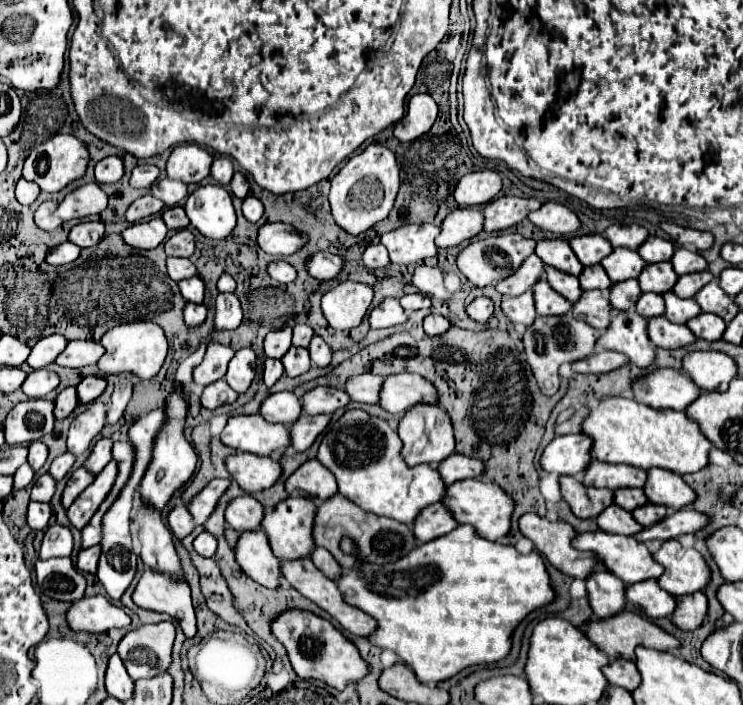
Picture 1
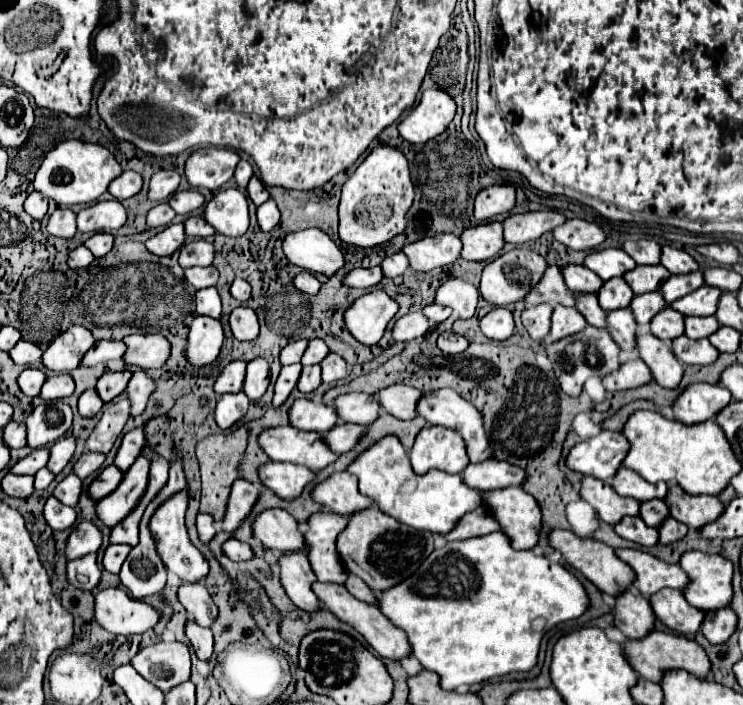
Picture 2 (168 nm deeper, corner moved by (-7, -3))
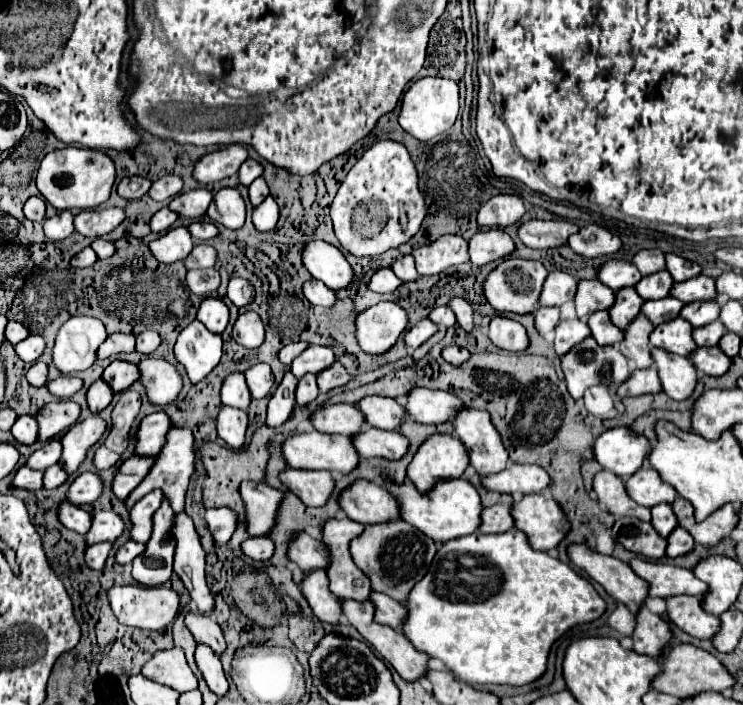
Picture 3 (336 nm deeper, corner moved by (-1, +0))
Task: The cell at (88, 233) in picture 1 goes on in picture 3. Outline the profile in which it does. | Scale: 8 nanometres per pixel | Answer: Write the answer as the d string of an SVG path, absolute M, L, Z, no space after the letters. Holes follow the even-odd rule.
M96 238L94 242L92 242L92 248L94 248L94 252L98 254L98 258L110 258L114 252L116 252L116 248L114 248L114 244L112 242L108 242L108 240L104 240L104 238Z

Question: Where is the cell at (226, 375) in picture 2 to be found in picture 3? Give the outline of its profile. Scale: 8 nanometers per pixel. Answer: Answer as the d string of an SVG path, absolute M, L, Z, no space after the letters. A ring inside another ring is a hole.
M240 372L230 374L230 378L226 378L226 382L222 384L222 404L240 408L240 410L248 410L250 400L252 400L252 396L246 386L244 374L240 374Z

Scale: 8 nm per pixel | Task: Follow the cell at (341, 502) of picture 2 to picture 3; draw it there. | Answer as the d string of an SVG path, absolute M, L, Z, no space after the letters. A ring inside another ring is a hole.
M356 480L342 496L340 506L344 514L360 524L384 524L400 520L398 500L376 482Z

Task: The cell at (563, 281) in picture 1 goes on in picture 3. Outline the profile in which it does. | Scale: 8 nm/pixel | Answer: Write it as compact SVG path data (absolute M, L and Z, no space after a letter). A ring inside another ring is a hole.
M598 312L592 314L588 318L588 326L592 330L592 338L600 344L600 346L614 346L620 344L624 340L624 332L620 332L608 318L606 312Z

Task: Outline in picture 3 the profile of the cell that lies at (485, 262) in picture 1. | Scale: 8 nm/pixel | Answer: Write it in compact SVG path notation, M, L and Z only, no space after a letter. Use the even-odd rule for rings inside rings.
M506 258L486 278L486 282L484 282L484 294L486 294L488 302L500 314L504 314L504 312L512 312L512 314L534 314L540 308L538 298L540 298L542 284L544 284L546 276L548 276L548 270L542 266L542 262L520 260L520 258Z

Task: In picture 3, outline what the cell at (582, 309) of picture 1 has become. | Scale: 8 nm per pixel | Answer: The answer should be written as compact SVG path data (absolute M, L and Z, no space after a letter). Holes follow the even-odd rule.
M642 314L642 318L638 318L638 322L634 322L634 326L630 326L630 330L626 330L626 338L622 344L618 344L618 350L632 362L634 368L650 368L654 366L652 360L652 346L650 346L650 334L654 330L654 324Z

